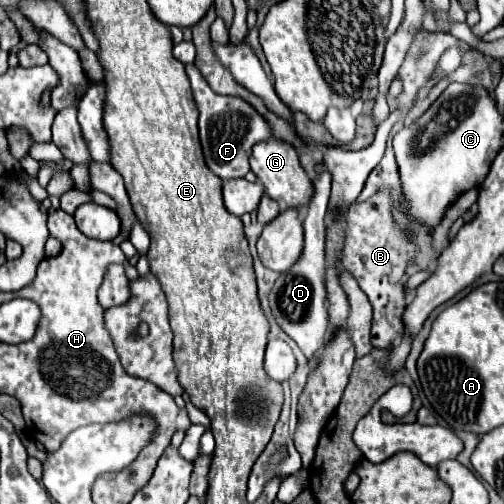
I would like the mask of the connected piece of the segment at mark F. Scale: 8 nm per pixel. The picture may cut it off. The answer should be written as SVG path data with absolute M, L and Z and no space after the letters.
M186 65L186 73L192 83L192 93L194 101L200 111L198 127L200 127L200 143L204 151L204 159L208 169L218 175L222 181L232 179L232 177L244 177L248 173L248 157L252 153L252 147L258 141L264 141L272 137L268 123L254 111L252 105L248 105L240 97L230 97L230 95L218 95L210 89L202 73L194 65Z

